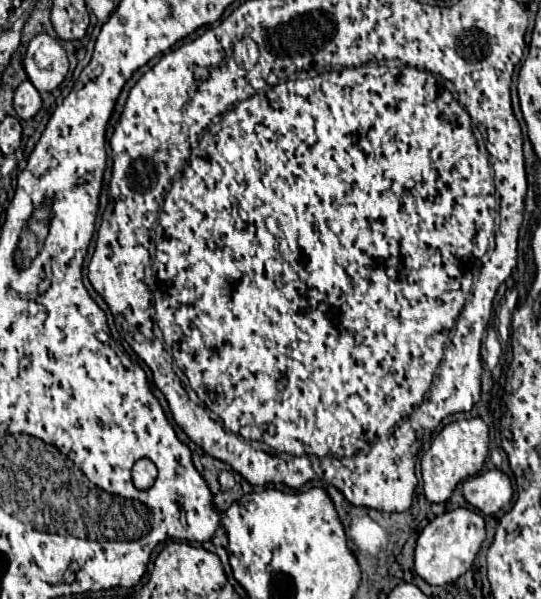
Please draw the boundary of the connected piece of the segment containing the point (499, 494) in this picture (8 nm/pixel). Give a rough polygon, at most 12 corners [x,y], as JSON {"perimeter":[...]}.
{"perimeter":[[500,470],[464,482],[464,498],[482,514],[512,500],[512,482]]}

